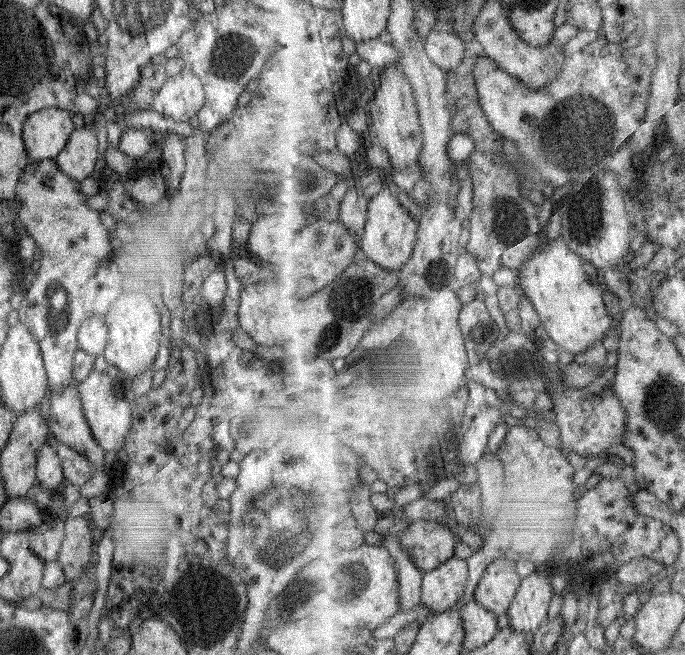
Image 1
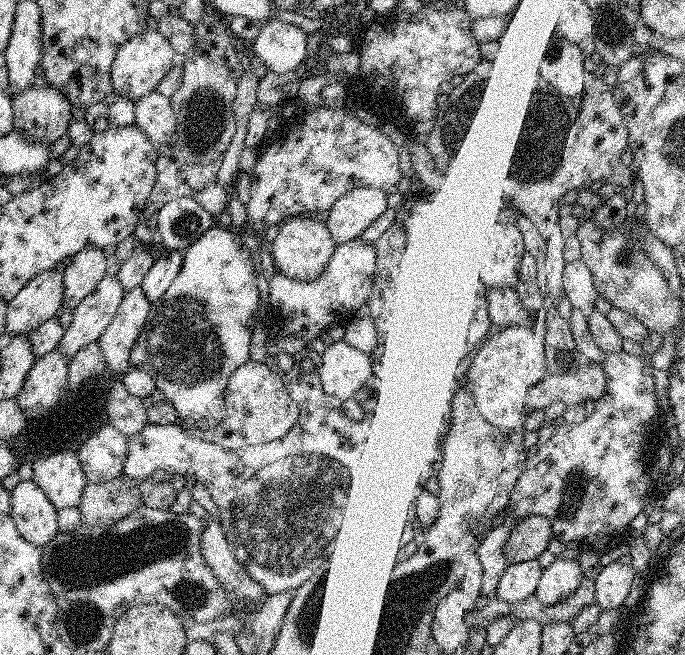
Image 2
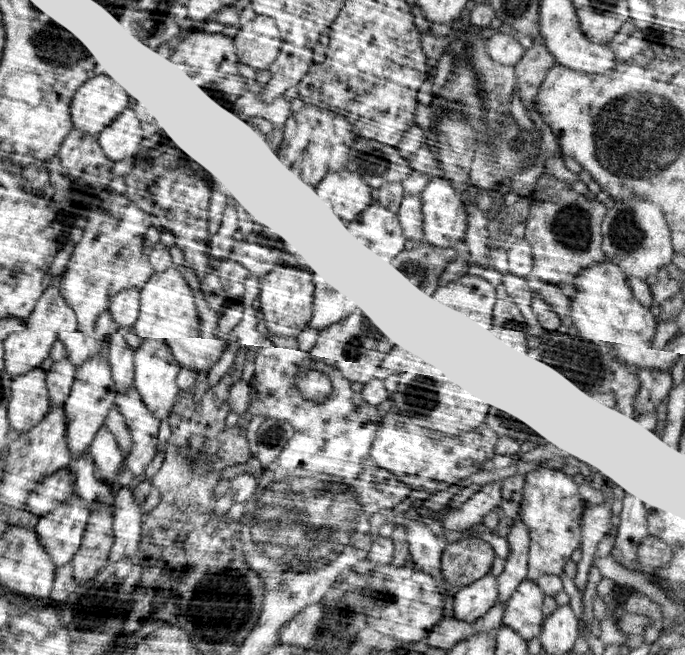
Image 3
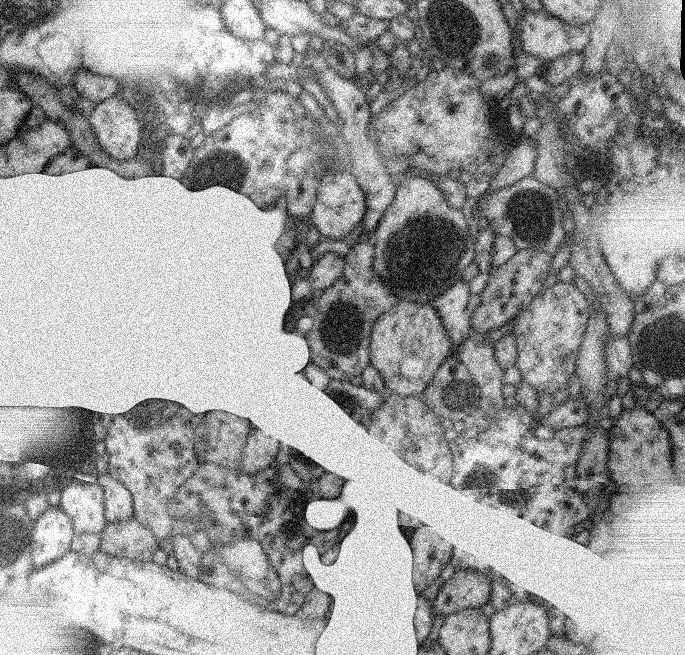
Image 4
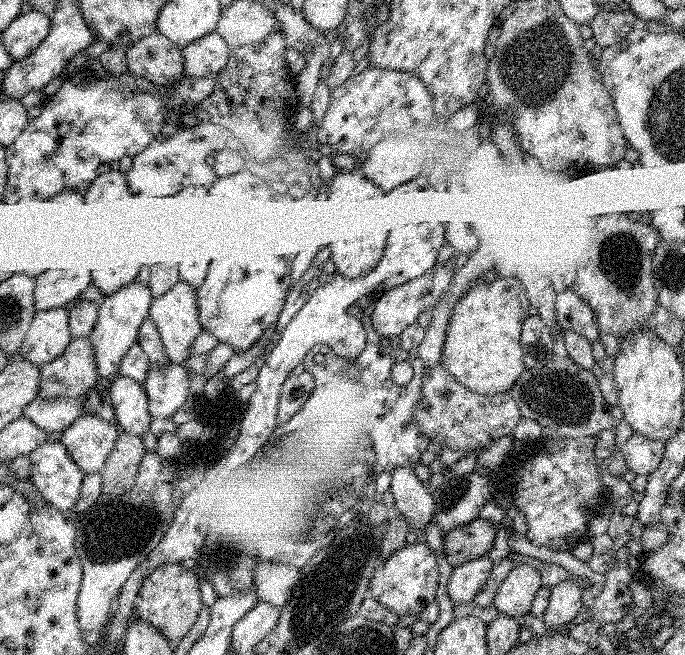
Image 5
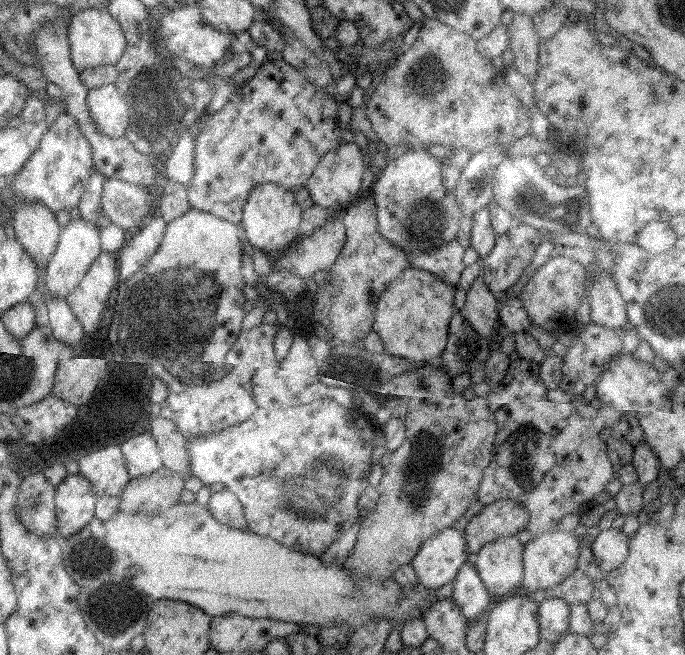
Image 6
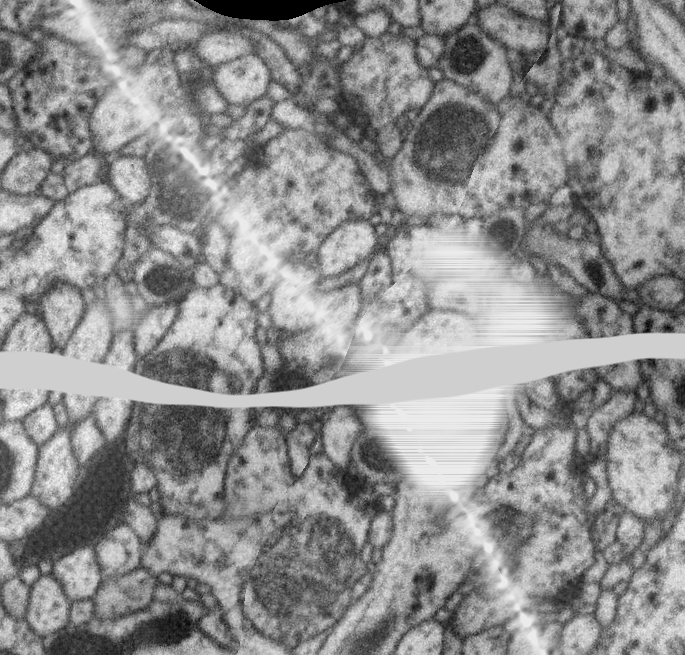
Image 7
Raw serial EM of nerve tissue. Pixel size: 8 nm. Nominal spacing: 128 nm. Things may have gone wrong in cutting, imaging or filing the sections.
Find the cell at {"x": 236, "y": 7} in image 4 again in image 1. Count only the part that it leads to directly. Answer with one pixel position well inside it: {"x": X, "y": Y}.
{"x": 179, "y": 98}

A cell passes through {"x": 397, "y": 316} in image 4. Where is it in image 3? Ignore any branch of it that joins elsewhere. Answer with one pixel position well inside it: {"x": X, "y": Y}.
{"x": 445, "y": 393}

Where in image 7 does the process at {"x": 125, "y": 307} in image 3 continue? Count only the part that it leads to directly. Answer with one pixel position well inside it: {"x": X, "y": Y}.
{"x": 148, "y": 333}

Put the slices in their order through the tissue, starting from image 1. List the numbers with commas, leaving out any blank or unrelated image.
1, 3, 5, 2, 7, 6, 4

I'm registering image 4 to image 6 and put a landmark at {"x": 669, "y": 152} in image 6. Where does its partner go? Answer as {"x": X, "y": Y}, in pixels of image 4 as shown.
{"x": 678, "y": 189}

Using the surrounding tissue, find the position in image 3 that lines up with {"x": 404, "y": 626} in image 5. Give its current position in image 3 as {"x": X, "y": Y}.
{"x": 417, "y": 649}

